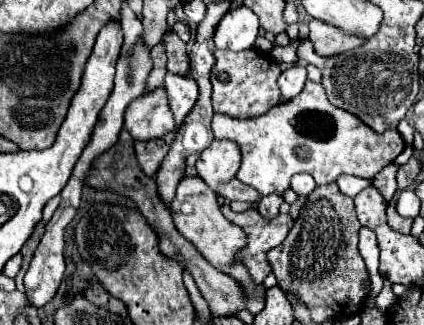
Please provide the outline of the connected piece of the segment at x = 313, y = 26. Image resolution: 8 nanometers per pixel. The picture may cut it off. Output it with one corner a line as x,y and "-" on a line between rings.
311,20
309,24
309,40
313,42
315,50
319,56
323,58
331,58
331,56
339,56
345,52
355,50
357,46
365,44
363,38
349,38
347,34
341,34
335,26
329,24
321,24
317,20

